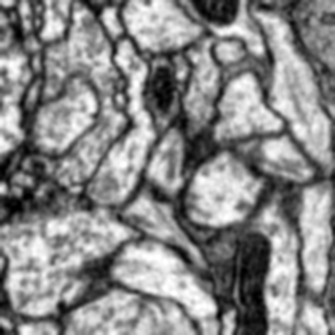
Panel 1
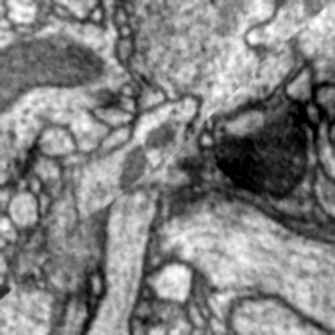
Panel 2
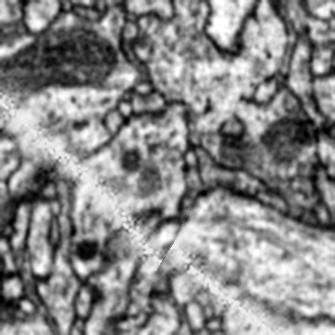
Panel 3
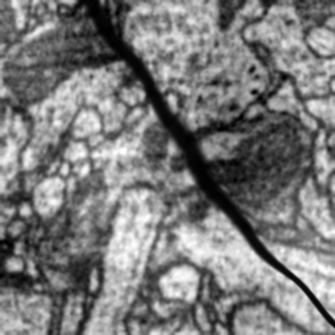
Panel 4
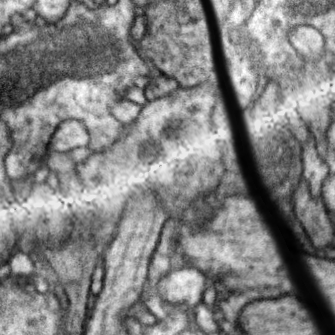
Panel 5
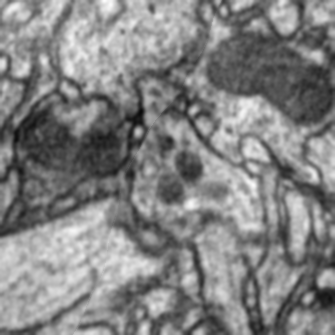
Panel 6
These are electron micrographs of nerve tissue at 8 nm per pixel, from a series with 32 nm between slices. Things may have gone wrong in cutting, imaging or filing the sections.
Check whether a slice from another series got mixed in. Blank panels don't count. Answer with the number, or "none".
1

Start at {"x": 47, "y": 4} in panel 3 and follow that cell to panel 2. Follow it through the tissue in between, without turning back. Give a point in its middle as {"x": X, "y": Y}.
{"x": 22, "y": 10}

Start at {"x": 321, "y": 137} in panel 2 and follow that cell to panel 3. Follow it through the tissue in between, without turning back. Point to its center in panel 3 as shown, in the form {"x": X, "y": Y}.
{"x": 331, "y": 155}

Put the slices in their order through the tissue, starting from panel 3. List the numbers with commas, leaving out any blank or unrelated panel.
3, 6, 5, 4, 2

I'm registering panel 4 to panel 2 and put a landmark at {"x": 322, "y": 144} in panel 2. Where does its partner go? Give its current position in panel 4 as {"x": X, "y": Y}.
{"x": 319, "y": 148}

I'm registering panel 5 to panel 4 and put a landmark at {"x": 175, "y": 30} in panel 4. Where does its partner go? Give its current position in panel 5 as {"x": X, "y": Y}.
{"x": 195, "y": 24}

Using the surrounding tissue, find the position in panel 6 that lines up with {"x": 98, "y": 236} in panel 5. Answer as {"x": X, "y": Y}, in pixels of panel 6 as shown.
{"x": 259, "y": 252}

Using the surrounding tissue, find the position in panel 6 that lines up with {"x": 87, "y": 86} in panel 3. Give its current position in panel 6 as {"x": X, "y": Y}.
{"x": 228, "y": 93}

